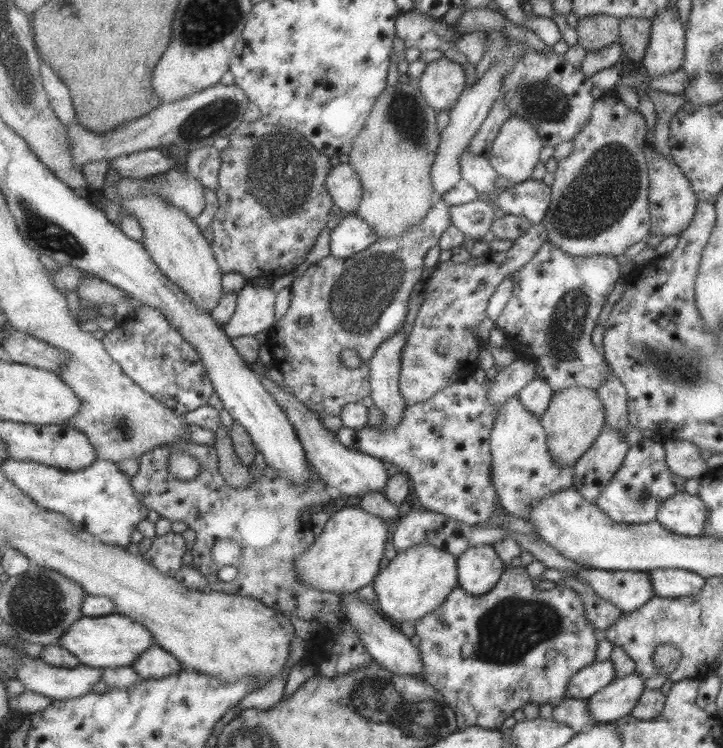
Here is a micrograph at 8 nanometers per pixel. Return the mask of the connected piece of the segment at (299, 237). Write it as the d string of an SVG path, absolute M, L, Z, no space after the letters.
M260 119L251 122L240 121L240 123L228 134L228 146L219 151L219 168L217 171L217 182L214 193L218 200L216 213L213 215L208 226L212 230L213 239L211 240L211 248L214 259L216 260L218 271L221 274L227 272L237 272L246 279L257 277L267 277L275 279L284 274L291 273L298 264L307 259L309 249L314 245L317 234L325 228L329 216L329 208L334 202L331 200L329 193L324 185L324 180L329 169L329 157L321 154L314 146L311 146L307 139L291 127L280 124L270 125Z

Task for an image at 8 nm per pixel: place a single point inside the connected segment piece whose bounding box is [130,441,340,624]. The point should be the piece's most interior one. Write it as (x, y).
(263, 518)

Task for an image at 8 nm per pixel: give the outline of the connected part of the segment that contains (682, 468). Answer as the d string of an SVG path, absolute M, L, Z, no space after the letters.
M688 440L665 442L665 465L667 469L684 479L700 478L707 472L707 462L701 459L700 449Z

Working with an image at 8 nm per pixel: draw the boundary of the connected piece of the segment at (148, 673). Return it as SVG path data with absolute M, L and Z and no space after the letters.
M153 643L141 651L128 667L132 668L141 679L156 679L173 674L183 666L172 654Z

